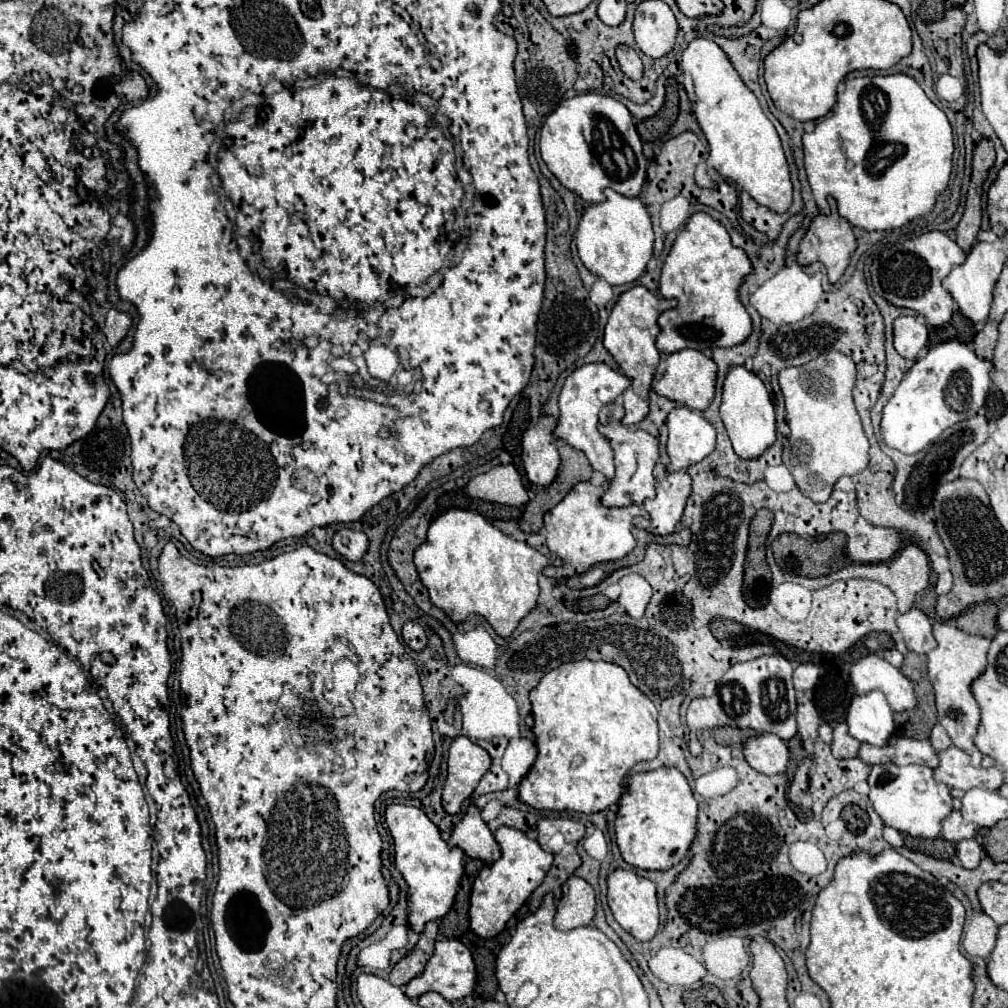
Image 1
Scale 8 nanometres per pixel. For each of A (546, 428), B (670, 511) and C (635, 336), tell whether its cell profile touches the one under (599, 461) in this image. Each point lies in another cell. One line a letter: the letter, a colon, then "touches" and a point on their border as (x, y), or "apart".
A: touches (553, 430)
B: apart
C: touches (629, 385)

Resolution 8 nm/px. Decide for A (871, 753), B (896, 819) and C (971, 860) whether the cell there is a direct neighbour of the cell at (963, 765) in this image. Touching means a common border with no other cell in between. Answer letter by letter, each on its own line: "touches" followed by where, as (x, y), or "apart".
A: touches (939, 761)
B: touches (939, 782)
C: apart

